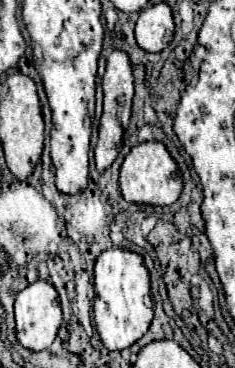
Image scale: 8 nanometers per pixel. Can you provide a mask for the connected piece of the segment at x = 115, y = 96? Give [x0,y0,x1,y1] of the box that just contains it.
[94,50,134,172]

